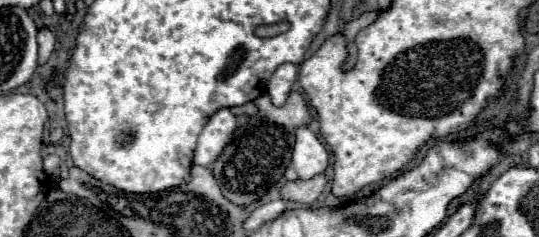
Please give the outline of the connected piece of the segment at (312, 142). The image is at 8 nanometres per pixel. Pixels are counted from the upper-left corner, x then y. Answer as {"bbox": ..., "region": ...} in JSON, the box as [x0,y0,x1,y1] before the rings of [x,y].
{"bbox":[292,126,328,180],"region":[[[300,126],[296,130],[296,142],[292,150],[292,168],[302,180],[314,178],[316,174],[322,174],[328,166],[328,152],[318,140],[314,132],[310,132],[306,126]]]}

